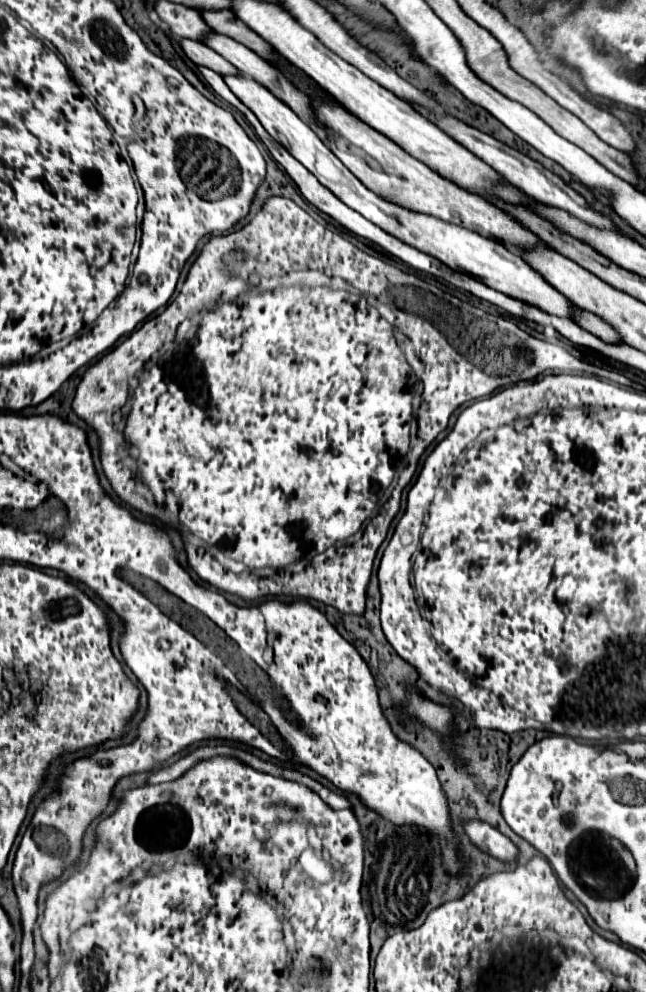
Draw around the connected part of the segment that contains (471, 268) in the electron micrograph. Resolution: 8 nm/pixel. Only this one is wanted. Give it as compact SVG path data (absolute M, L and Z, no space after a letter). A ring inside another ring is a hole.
M246 75L224 77L224 81L232 89L232 93L258 117L258 121L264 125L264 129L272 135L272 139L276 143L280 143L294 159L298 159L310 173L314 173L314 177L324 187L328 187L342 203L350 205L362 217L376 223L380 229L394 235L396 239L410 243L410 247L416 247L418 251L422 251L426 255L434 255L436 259L442 259L442 263L446 263L454 271L474 275L474 279L480 279L488 287L494 287L496 291L504 291L510 297L534 303L536 307L544 307L546 311L552 311L552 315L572 319L572 315L570 315L572 303L564 295L558 295L546 281L542 281L542 277L534 269L530 269L514 251L506 249L496 239L482 237L470 229L458 227L454 223L446 223L438 217L416 213L416 211L404 209L400 205L394 205L390 201L384 201L382 197L378 197L376 193L366 189L356 179L356 175L352 175L350 169L346 169L344 163L334 157L334 153L322 143L322 139L310 129L310 125L306 125L302 119L298 119L298 115L294 111L290 111L288 105L284 105L278 97L274 97L266 87L262 87L260 83L254 83Z

